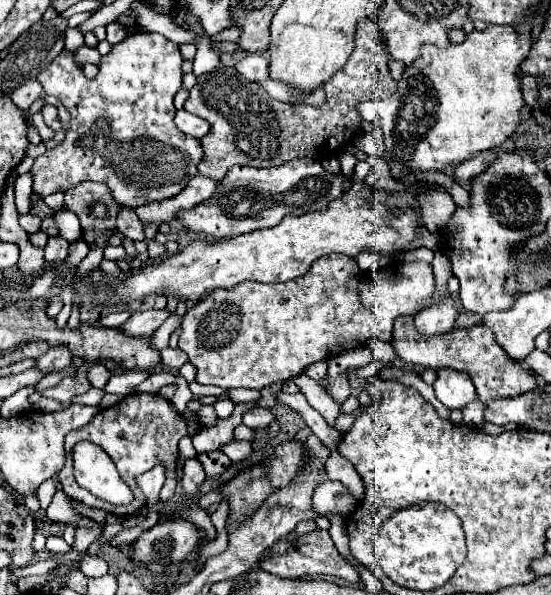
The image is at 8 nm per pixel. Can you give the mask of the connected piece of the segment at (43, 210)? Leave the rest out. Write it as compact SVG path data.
M32 194L32 200L34 200L34 208L32 208L32 214L34 216L38 216L38 218L44 218L44 216L52 216L54 212L42 202L42 198L40 196L36 196L36 194Z

